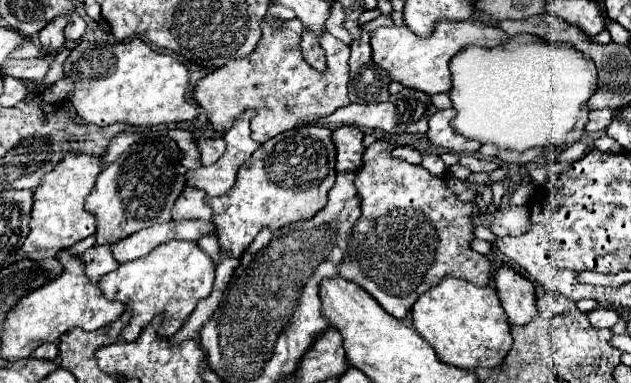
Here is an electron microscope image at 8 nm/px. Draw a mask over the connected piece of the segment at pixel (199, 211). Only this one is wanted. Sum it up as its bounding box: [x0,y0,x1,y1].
[173,187,211,221]

